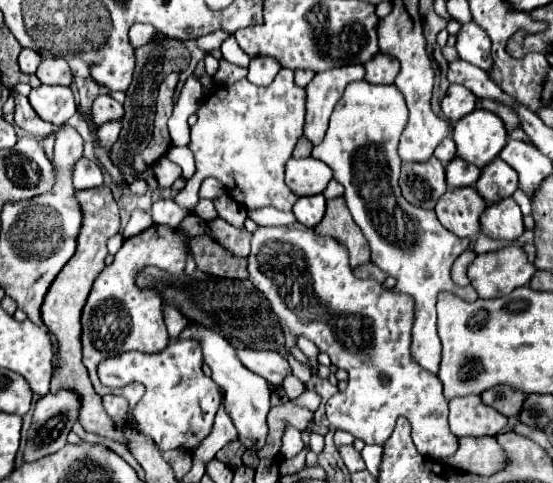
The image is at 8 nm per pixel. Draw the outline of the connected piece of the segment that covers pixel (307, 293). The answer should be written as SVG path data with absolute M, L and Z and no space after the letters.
M298 222L284 228L260 226L252 238L248 272L252 284L270 300L272 310L292 334L312 340L320 352L330 356L334 366L344 368L350 374L348 388L326 402L326 416L336 430L350 432L364 444L382 446L392 434L396 418L406 416L412 424L414 446L422 456L438 460L456 452L456 436L448 428L448 400L442 394L442 384L436 376L422 370L410 354L410 328L414 318L412 298L386 290L376 280L356 278L348 264L348 250L342 244L336 244L330 236L318 236L312 228Z

